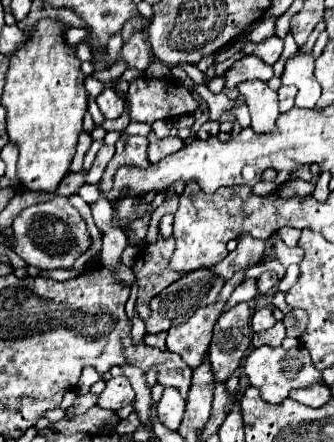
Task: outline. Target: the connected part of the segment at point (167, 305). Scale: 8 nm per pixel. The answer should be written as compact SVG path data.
M198 269L198 271L190 271L186 273L182 279L174 281L172 285L168 285L160 295L152 297L150 301L150 317L144 321L146 323L146 333L160 333L160 331L168 331L170 327L188 321L188 317L192 317L198 309L210 305L214 299L218 299L218 293L224 285L224 279L214 275L208 269Z

